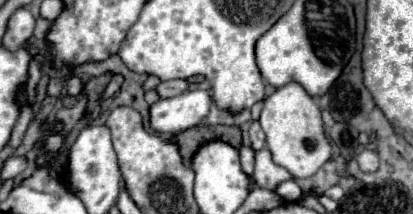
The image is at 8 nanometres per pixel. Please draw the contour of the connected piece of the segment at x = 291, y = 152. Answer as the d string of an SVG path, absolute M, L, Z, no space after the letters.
M298 82L278 88L264 100L260 124L266 132L266 146L272 152L272 160L286 168L294 178L308 178L316 174L332 158L332 144L324 134L320 108Z

